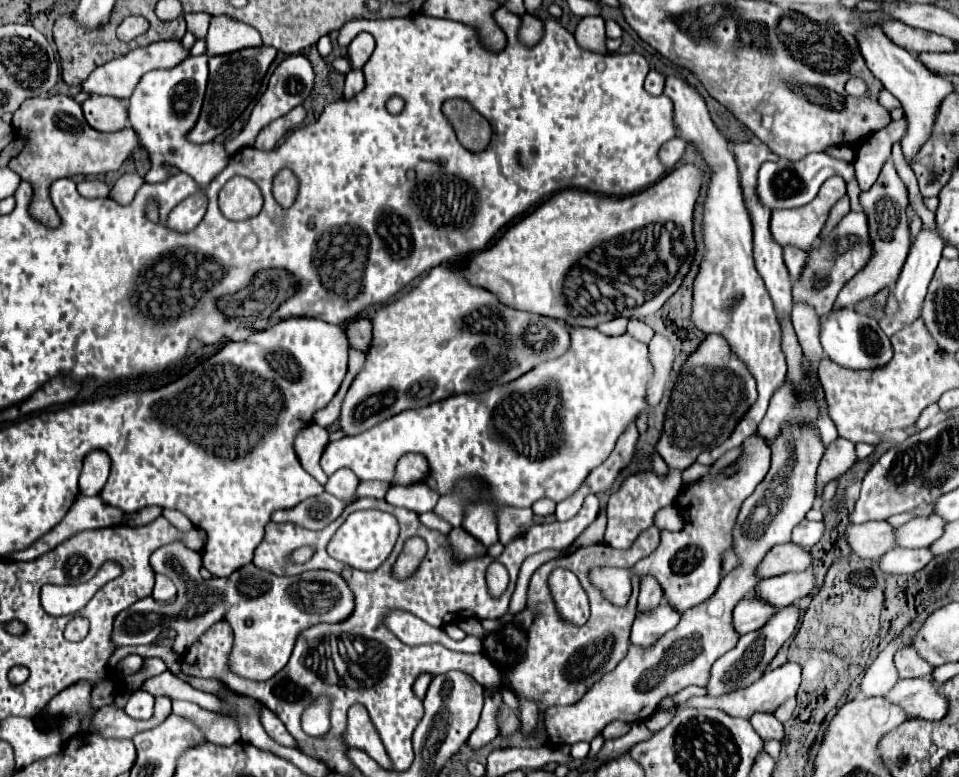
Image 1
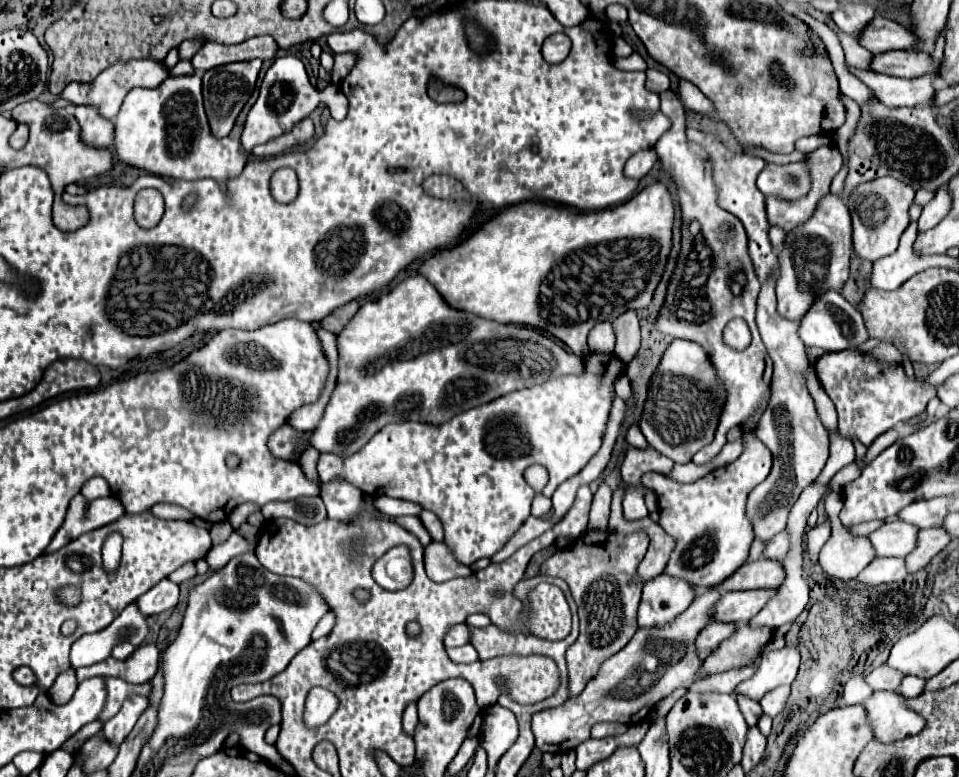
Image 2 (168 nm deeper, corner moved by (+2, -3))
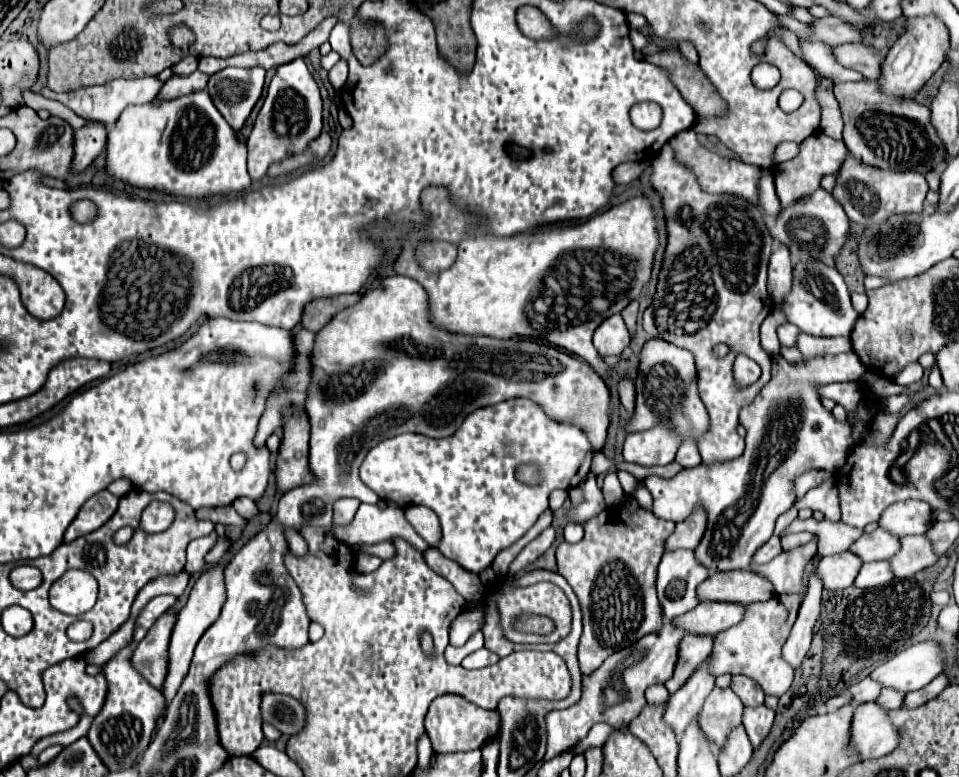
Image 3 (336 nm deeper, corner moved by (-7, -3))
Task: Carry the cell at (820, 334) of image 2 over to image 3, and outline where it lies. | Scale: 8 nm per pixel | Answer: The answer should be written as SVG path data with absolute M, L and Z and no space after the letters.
M798 260L792 272L794 280L790 292L780 304L776 304L786 314L786 320L810 336L850 336L858 312L852 308L850 292L836 266L824 264L822 260Z

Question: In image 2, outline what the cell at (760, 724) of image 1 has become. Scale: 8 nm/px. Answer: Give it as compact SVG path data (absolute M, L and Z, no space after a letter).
M739 696L737 702L739 702L739 708L741 708L747 724L749 724L749 726L757 726L759 718L763 716L763 710L761 710L759 702L755 702L755 700L751 700L751 698L745 698L745 696Z

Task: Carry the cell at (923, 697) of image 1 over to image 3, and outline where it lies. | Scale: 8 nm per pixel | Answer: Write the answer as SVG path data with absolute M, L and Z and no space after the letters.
M876 702L860 704L852 716L850 748L858 752L860 760L872 760L890 754L898 746L898 734L886 714Z

